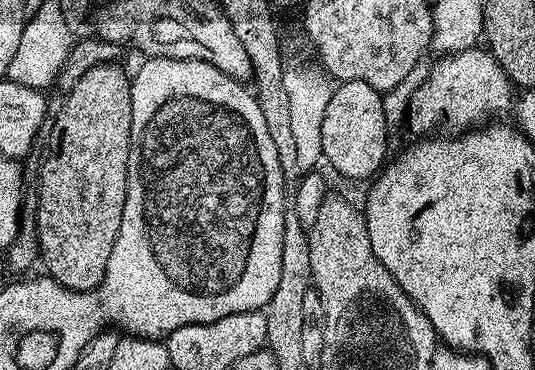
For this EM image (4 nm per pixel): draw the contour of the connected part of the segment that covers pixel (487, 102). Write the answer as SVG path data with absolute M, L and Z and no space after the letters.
M476 47L460 53L448 53L438 60L411 97L407 125L413 132L419 133L415 135L430 134L434 130L431 128L442 119L443 113L451 125L479 127L490 122L494 113L510 107L513 86L507 80L507 74L496 63L494 55L486 48Z

